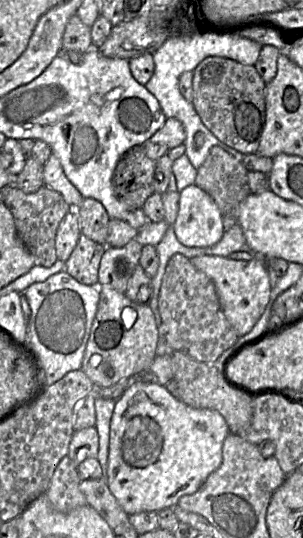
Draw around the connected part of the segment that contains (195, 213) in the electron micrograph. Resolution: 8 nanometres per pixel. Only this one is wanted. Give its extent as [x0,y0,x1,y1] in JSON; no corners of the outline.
[173,184,224,247]

